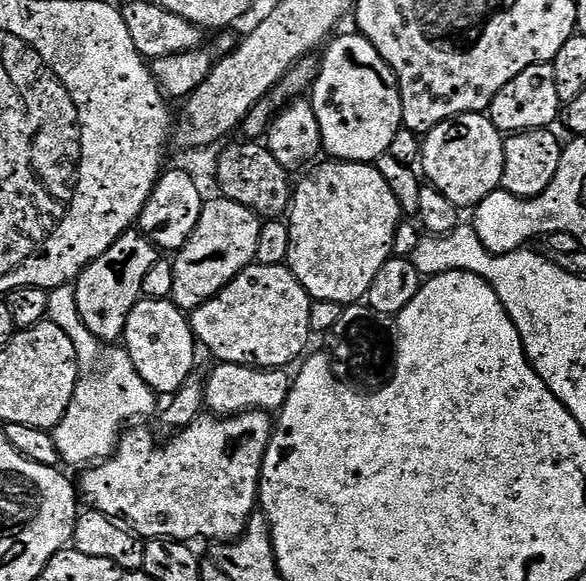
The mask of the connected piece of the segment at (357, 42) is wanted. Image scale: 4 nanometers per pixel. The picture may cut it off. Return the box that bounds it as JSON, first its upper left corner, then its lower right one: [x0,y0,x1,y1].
[311,35,403,164]

